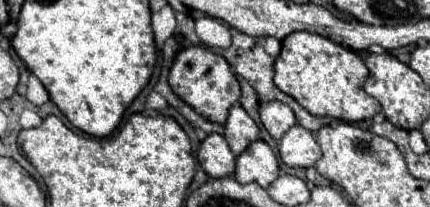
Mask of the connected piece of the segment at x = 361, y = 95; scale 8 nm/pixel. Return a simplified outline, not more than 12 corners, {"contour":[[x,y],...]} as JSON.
{"contour":[[289,33],[275,85],[313,115],[373,119],[355,51]]}

